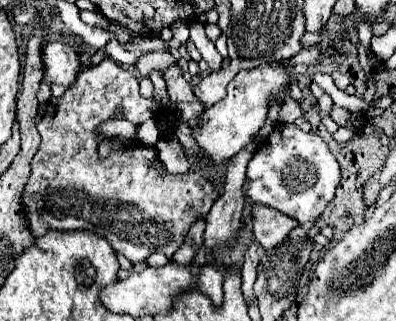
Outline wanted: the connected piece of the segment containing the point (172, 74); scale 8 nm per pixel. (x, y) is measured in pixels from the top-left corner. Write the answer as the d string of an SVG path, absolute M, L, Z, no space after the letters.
M168 67L168 69L164 71L164 79L166 79L168 95L170 95L170 101L172 101L172 103L198 101L196 95L194 95L194 91L192 91L192 85L188 85L188 83L182 79L180 67Z

